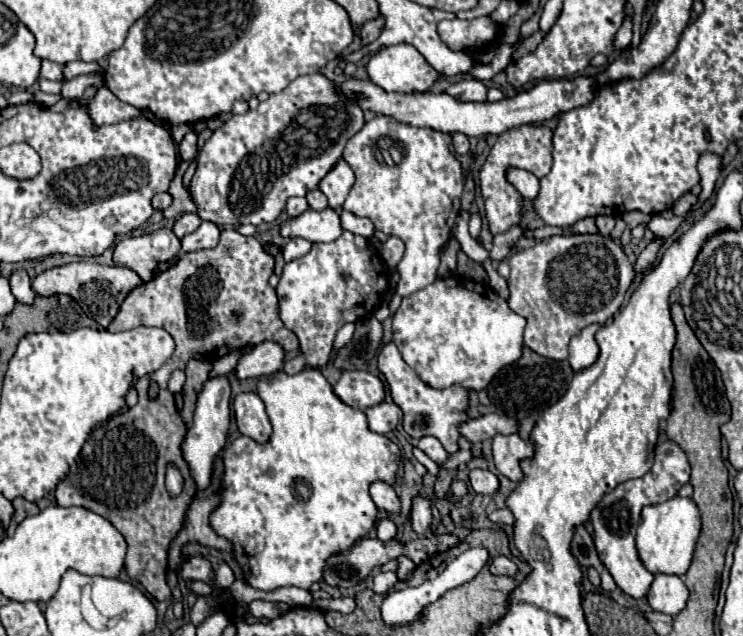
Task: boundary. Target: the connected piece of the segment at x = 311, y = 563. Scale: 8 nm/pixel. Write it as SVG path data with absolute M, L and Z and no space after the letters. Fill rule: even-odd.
M306 368L294 376L286 372L264 376L258 382L258 396L266 406L274 432L266 444L238 436L224 450L222 502L212 512L210 524L216 534L234 544L234 556L250 586L266 592L284 586L308 590L314 582L320 582L328 556L346 552L376 526L378 508L368 488L376 480L384 480L390 486L396 484L400 450L386 436L372 432L366 424L366 414L344 404L320 370ZM242 550L248 562L242 562Z

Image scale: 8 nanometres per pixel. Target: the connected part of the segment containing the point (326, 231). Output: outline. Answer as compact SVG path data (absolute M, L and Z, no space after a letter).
M308 208L296 218L286 218L280 226L282 238L304 238L310 242L334 242L340 234L340 216L332 208L326 208L322 212Z

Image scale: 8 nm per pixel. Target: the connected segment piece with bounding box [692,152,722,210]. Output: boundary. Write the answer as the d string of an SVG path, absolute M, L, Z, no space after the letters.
M704 152L700 154L700 160L698 160L698 172L700 172L700 186L702 186L702 192L698 196L698 202L692 206L692 210L698 210L706 204L706 200L712 196L714 192L714 186L716 186L716 180L722 172L722 156L720 154L714 154L714 152Z

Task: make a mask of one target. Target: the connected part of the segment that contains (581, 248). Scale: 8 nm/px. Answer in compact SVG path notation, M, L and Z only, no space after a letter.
M570 234L570 236L552 236L540 244L520 250L508 260L512 274L508 278L508 306L528 320L524 330L524 344L538 352L540 356L552 360L568 358L568 342L572 336L580 334L580 328L588 324L608 322L622 306L624 296L632 284L632 264L628 262L624 250L608 236L602 234Z

